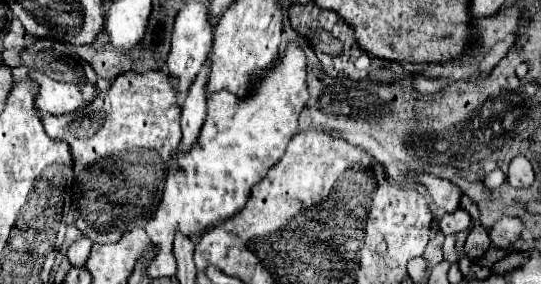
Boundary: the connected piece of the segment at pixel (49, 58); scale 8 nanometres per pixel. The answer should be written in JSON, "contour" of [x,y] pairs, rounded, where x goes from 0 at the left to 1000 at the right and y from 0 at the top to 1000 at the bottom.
{"contour":[[[76,137],[46,180],[39,222],[50,236],[54,271],[76,299],[76,320],[72,320],[65,363],[68,363],[68,384],[76,384],[83,398],[94,398],[94,405],[139,398],[139,391],[168,370],[172,349],[183,335],[183,306],[179,306],[183,271],[179,271],[176,243],[161,215],[153,215],[120,151]]]}

